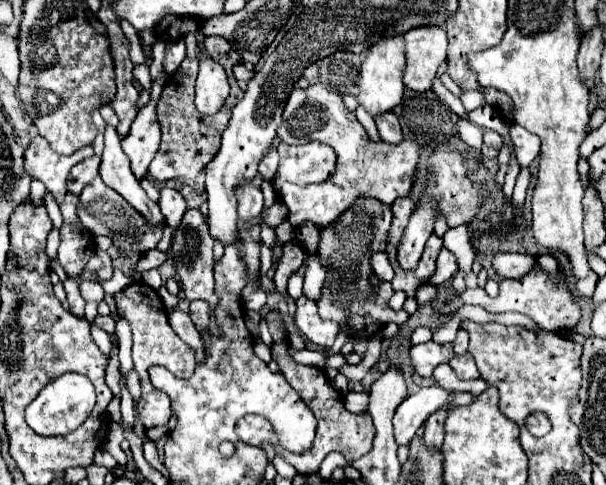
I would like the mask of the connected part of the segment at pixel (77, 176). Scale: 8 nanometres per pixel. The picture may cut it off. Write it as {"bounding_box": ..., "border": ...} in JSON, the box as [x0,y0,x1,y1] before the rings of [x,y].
{"bounding_box":[67,155,101,195],"border":[[[93,155],[85,161],[81,161],[79,165],[75,165],[67,177],[67,189],[73,193],[73,195],[79,195],[83,191],[85,185],[89,185],[99,173],[99,163],[101,163],[101,157]]]}

